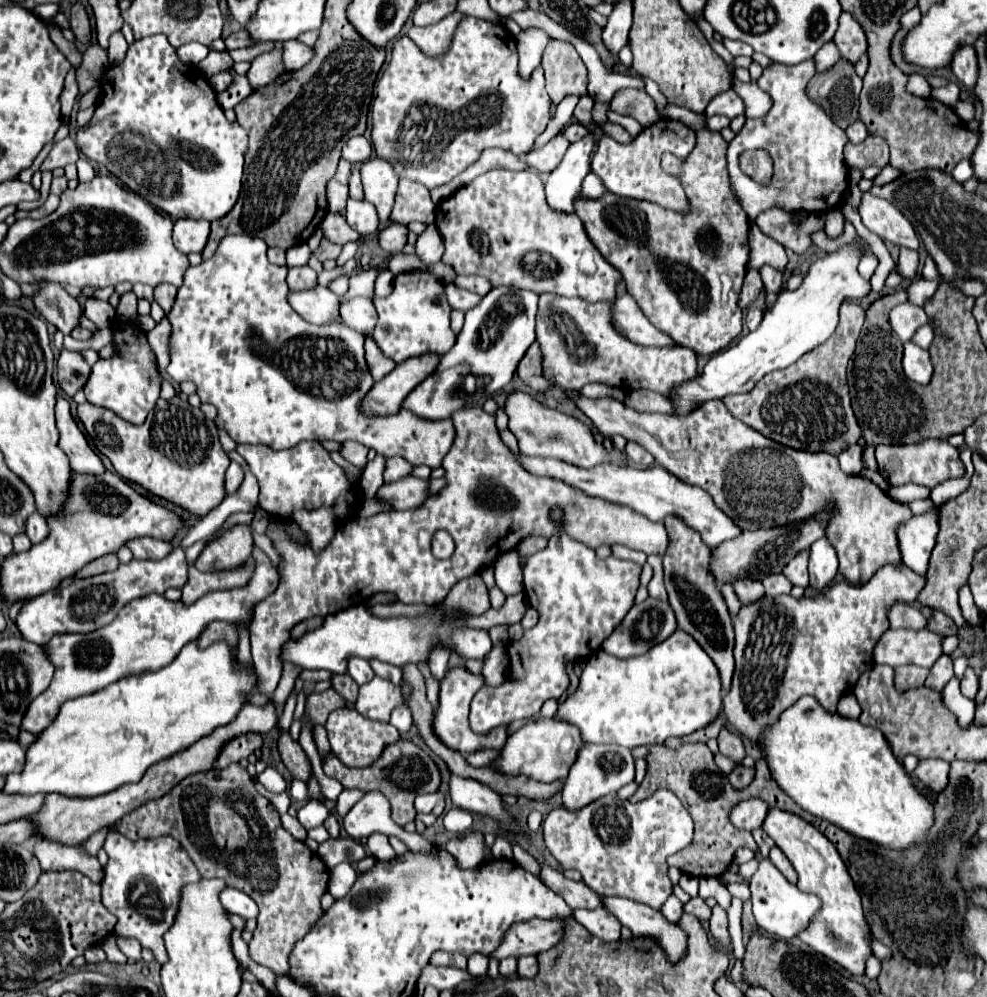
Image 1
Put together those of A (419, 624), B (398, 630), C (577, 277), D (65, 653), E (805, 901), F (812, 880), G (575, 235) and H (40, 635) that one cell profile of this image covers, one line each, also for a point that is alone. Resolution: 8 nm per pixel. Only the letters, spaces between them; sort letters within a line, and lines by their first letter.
A B
C G
D
E
F
H

